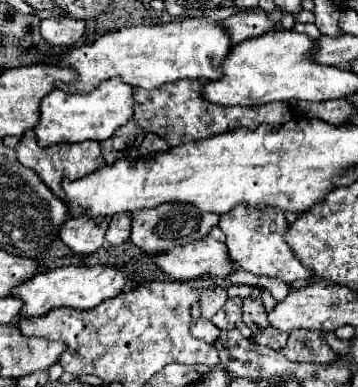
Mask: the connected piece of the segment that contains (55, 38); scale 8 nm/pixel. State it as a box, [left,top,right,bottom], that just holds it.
[41,16,85,48]

